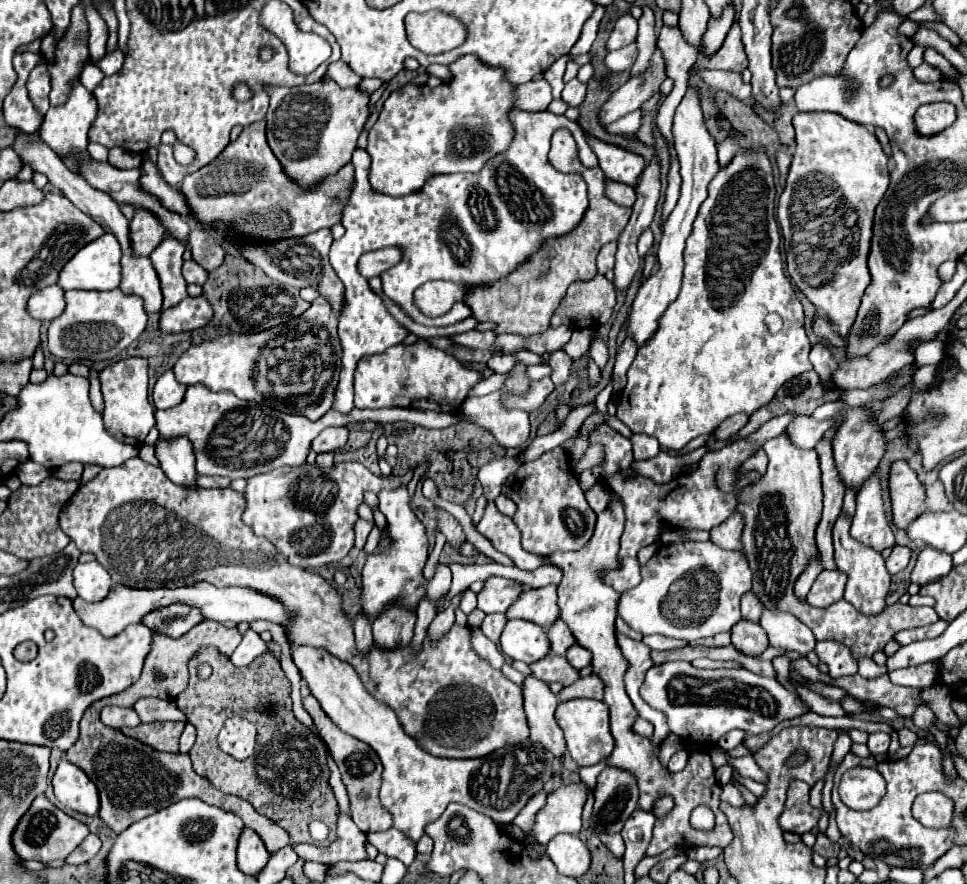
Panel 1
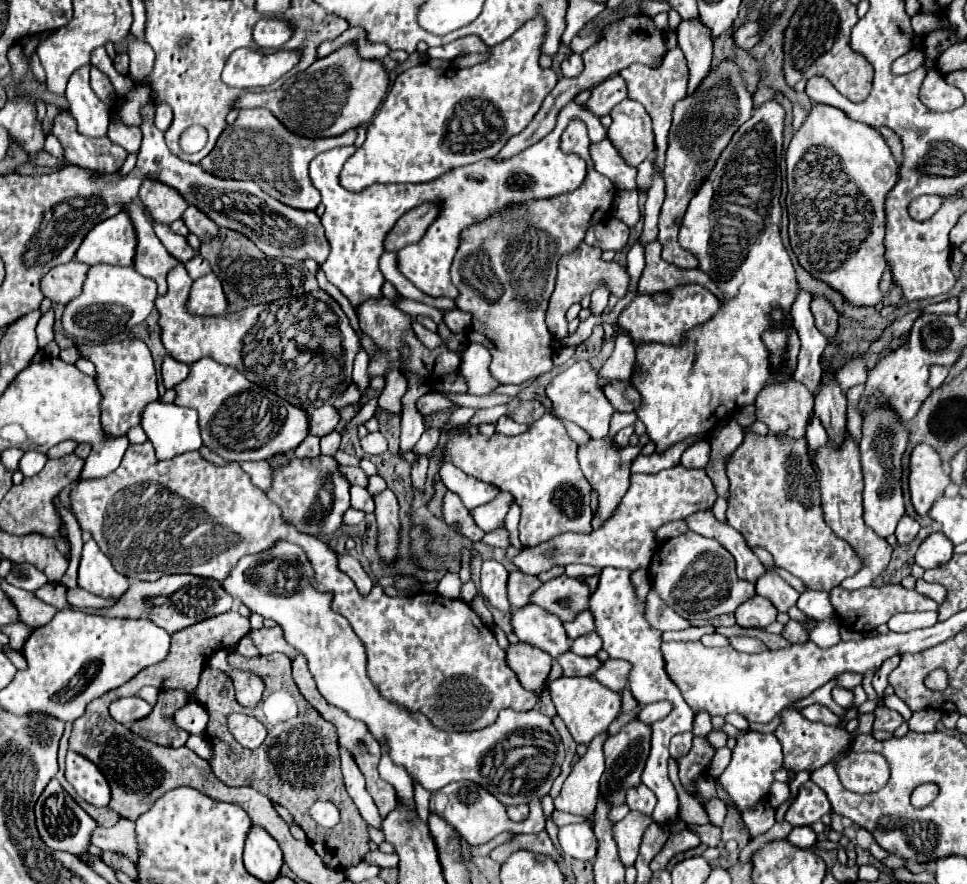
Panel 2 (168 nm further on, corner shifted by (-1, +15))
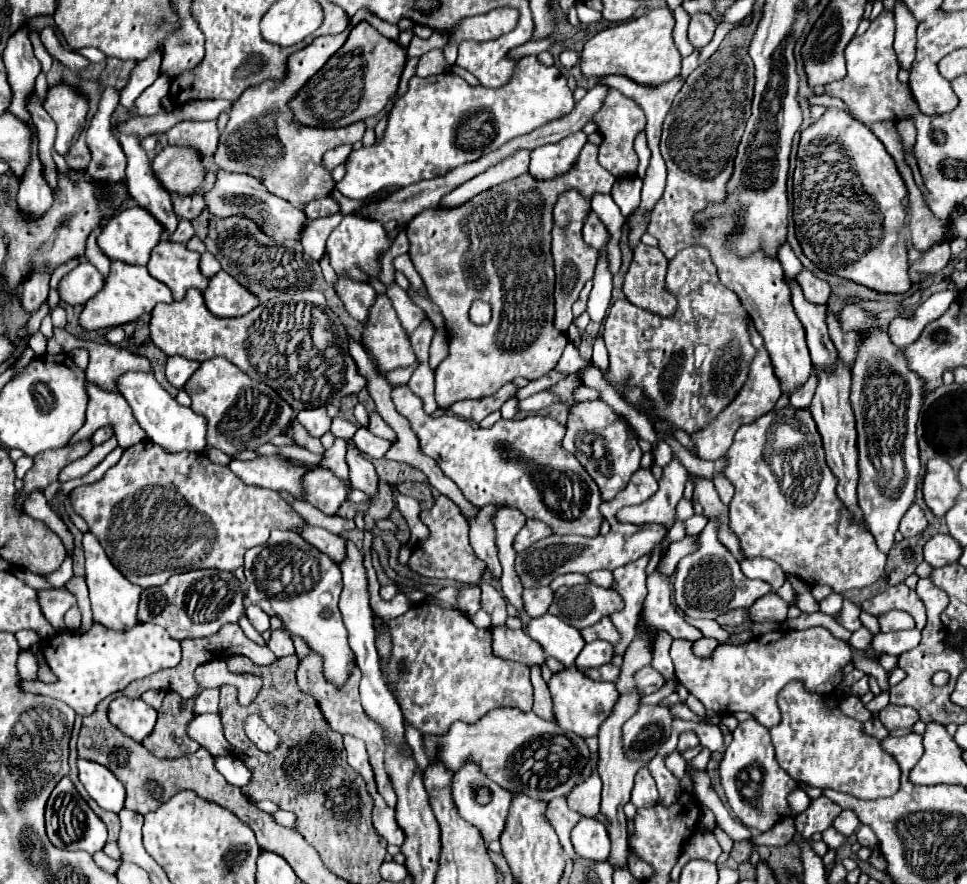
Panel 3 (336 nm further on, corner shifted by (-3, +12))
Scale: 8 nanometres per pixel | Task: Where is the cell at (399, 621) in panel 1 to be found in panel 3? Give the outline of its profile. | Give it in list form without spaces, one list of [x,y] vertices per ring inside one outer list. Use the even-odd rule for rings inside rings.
[[[348,441],[348,453],[346,453],[346,463],[350,467],[350,483],[352,487],[364,491],[370,497],[376,497],[378,493],[378,475],[374,471],[374,465],[360,455],[360,451]]]

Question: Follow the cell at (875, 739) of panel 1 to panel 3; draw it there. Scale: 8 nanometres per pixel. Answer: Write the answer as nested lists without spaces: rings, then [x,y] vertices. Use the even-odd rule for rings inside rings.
[[[888,705],[886,709],[880,711],[880,721],[884,723],[886,729],[900,729],[900,727],[912,727],[916,721],[920,721],[918,711],[914,707],[896,707]]]

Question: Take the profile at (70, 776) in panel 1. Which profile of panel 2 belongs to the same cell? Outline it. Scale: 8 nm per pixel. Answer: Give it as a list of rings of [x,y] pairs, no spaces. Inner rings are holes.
[[[68,750],[66,754],[66,780],[74,786],[76,794],[82,796],[88,804],[108,806],[110,786],[102,772],[82,754]]]

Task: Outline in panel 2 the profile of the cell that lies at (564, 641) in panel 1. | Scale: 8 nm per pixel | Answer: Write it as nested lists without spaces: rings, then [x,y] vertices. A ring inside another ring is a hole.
[[[584,610],[580,612],[580,616],[576,616],[576,620],[572,622],[564,622],[564,630],[568,634],[568,638],[578,638],[582,634],[588,634],[594,630],[594,620],[592,620],[592,614],[590,610]]]

